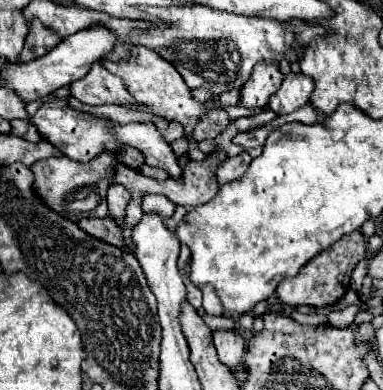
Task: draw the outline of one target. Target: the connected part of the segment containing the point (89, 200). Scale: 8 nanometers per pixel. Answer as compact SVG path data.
M101 152L91 162L83 164L77 160L71 160L67 156L51 156L39 160L35 166L31 166L35 174L35 190L39 196L61 216L79 222L81 218L105 218L109 214L107 210L107 190L115 182L115 166L119 166L119 154L117 152Z

